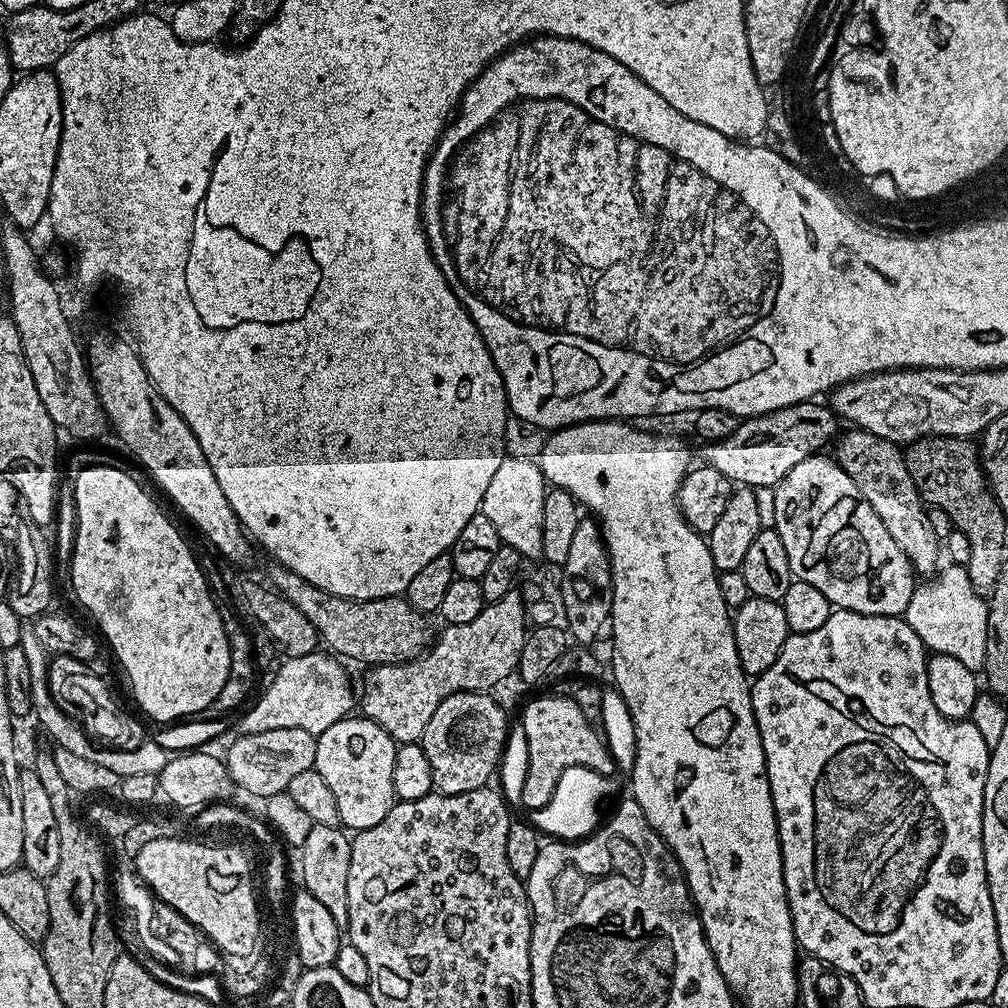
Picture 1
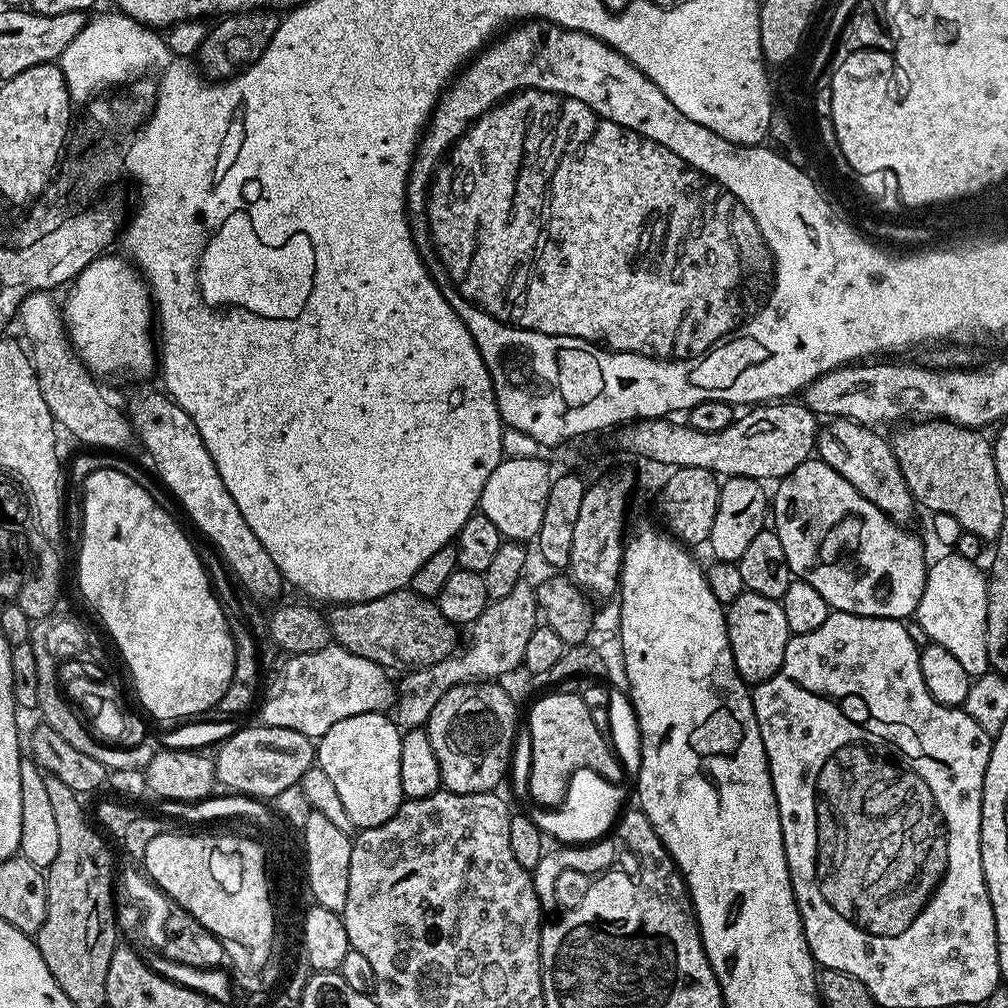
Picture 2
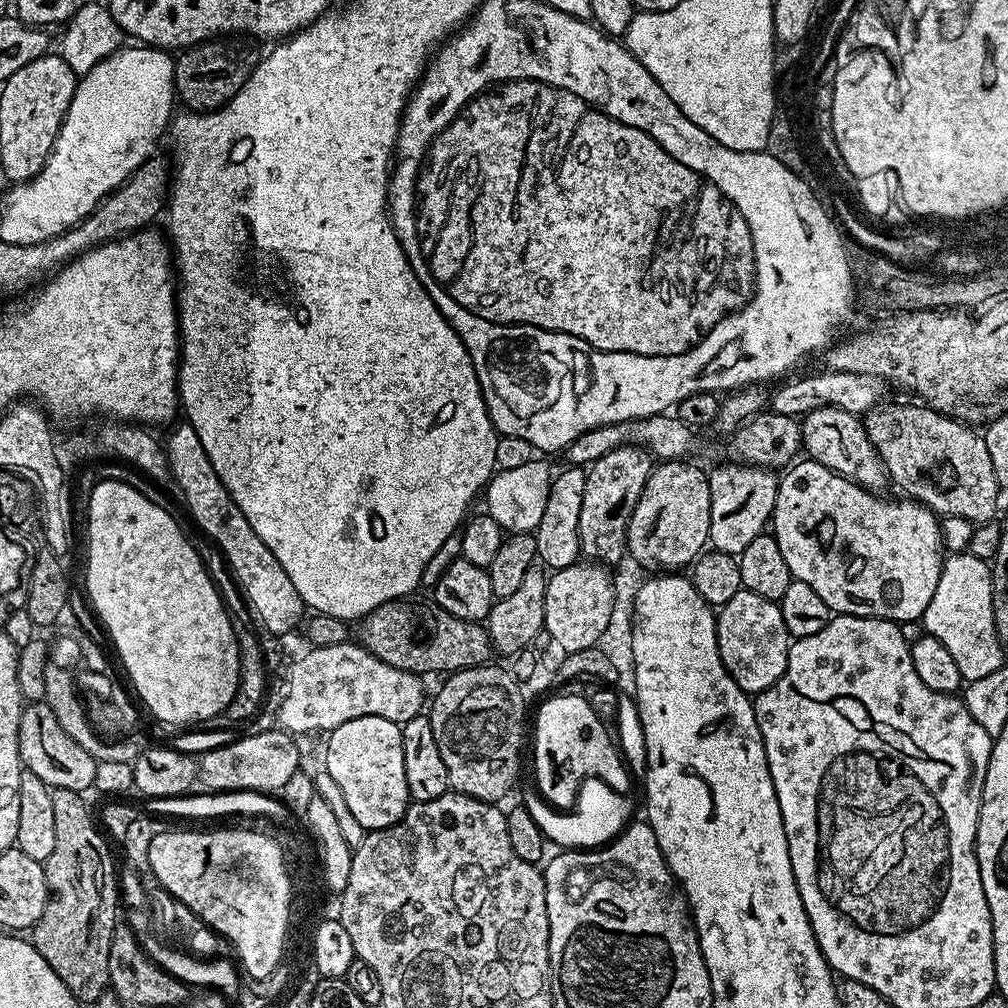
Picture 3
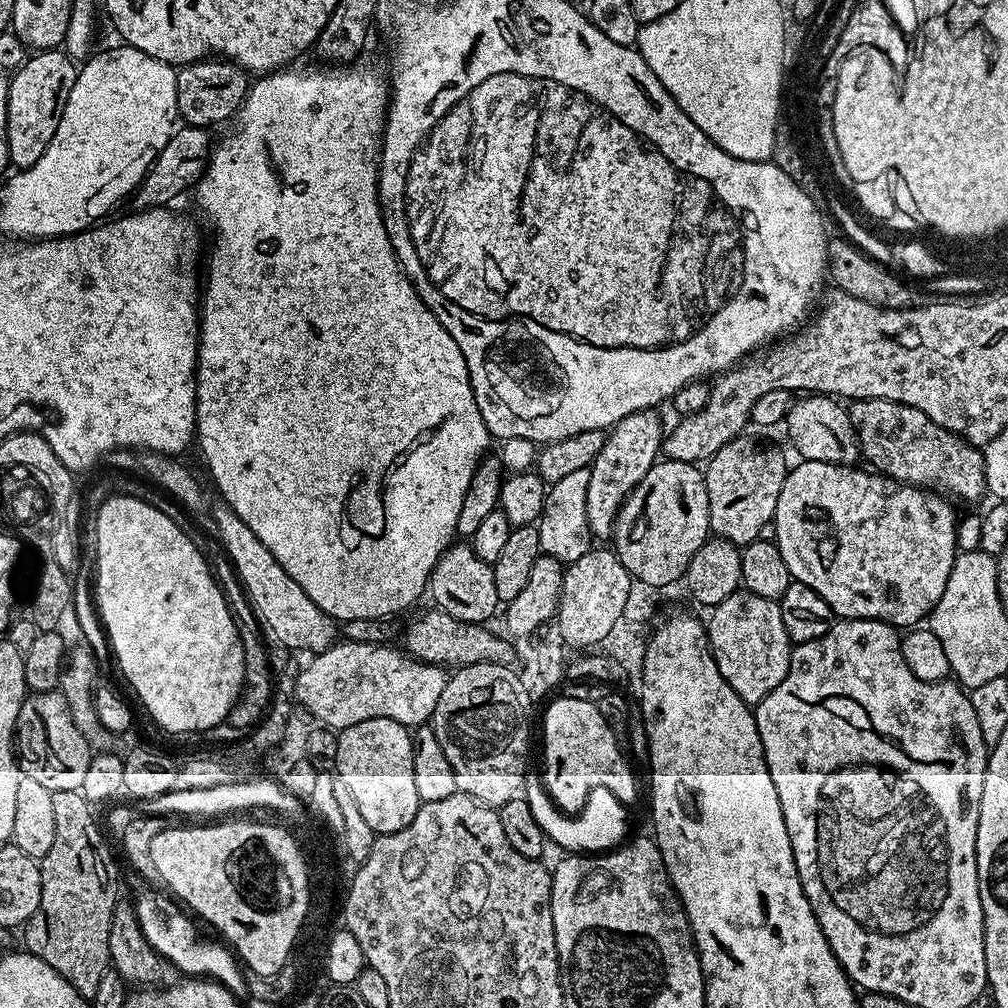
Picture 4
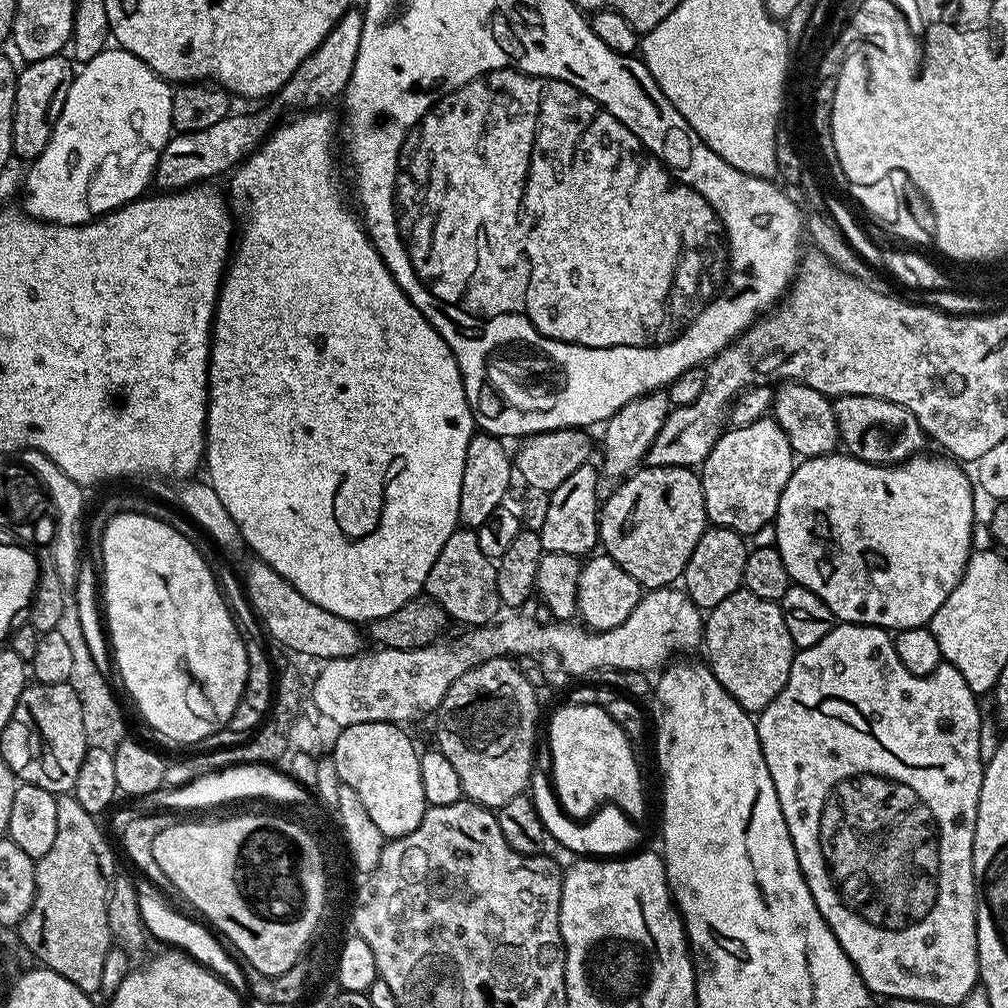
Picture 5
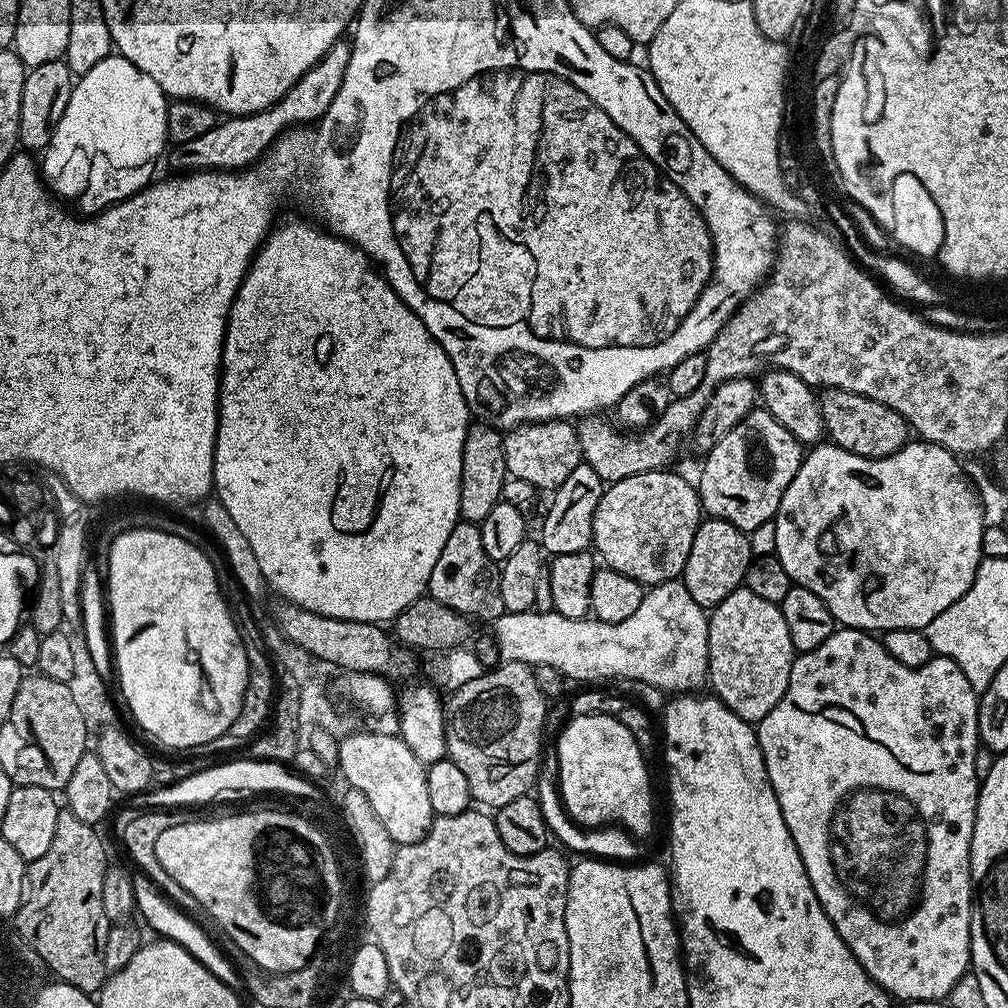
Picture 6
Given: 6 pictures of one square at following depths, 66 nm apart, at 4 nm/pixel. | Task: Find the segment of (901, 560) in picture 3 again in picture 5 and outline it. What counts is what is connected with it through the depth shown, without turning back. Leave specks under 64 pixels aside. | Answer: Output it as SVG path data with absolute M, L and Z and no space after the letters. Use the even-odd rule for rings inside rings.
M829 454L804 458L792 469L790 482L786 482L786 490L782 490L776 519L777 542L775 548L782 554L782 562L786 562L789 577L803 588L809 588L830 610L837 621L845 624L872 624L875 628L899 630L902 628L922 628L931 625L934 614L938 614L938 606L950 598L954 586L962 578L968 560L974 551L972 547L972 528L978 523L976 516L976 500L972 497L973 481L963 472L959 463L940 456L917 454L902 464L867 464L857 456L847 454Z

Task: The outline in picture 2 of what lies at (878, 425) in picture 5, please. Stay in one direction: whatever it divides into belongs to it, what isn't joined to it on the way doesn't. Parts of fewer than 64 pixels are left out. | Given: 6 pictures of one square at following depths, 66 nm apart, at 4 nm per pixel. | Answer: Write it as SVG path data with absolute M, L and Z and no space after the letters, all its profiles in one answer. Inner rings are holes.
M922 420L909 423L890 443L898 458L902 478L921 509L958 518L961 529L978 534L985 542L995 541L1006 518L1004 496L996 469L996 454L991 439L975 428L961 428L948 420Z

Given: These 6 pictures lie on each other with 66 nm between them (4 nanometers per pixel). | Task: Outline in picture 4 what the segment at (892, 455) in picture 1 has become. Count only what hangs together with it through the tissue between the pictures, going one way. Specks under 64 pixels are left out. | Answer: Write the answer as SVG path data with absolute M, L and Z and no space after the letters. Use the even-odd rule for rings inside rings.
M823 394L801 395L793 399L792 407L788 409L787 424L788 436L801 461L852 466L861 459L860 443L856 441L856 431L848 417L848 409L839 399Z

